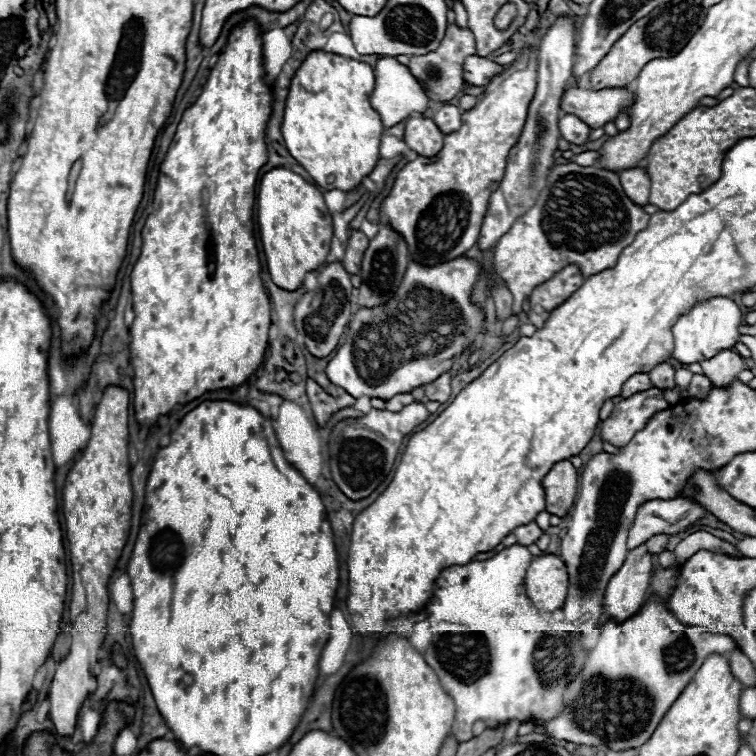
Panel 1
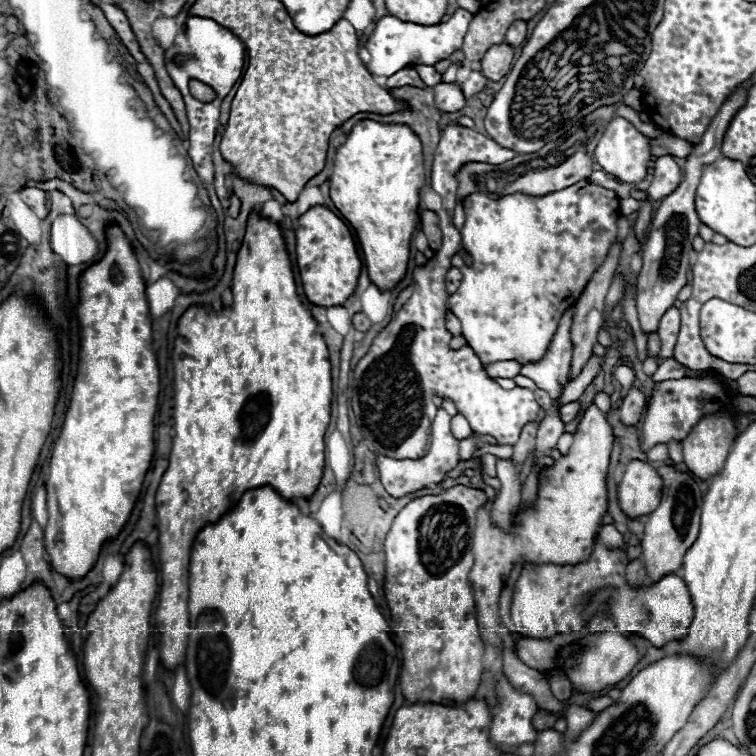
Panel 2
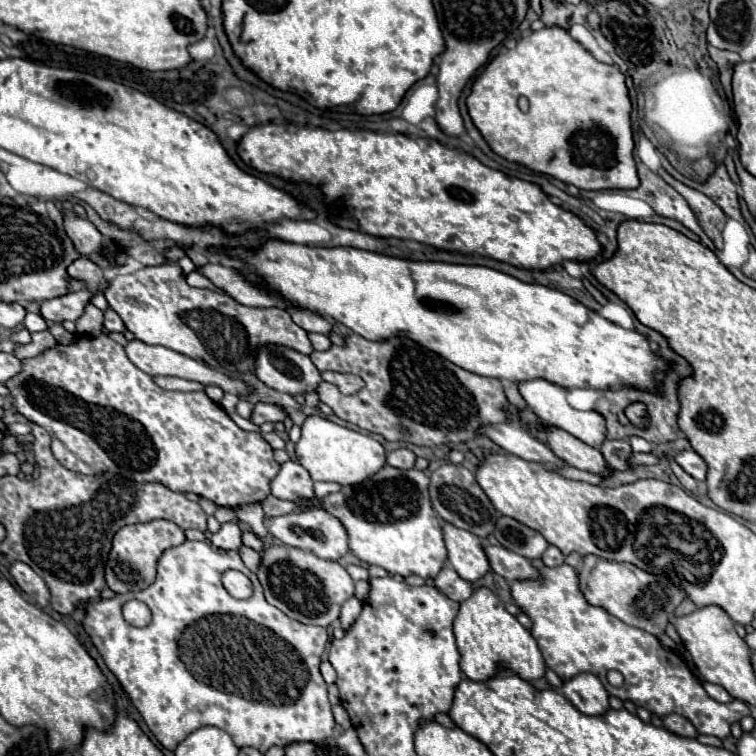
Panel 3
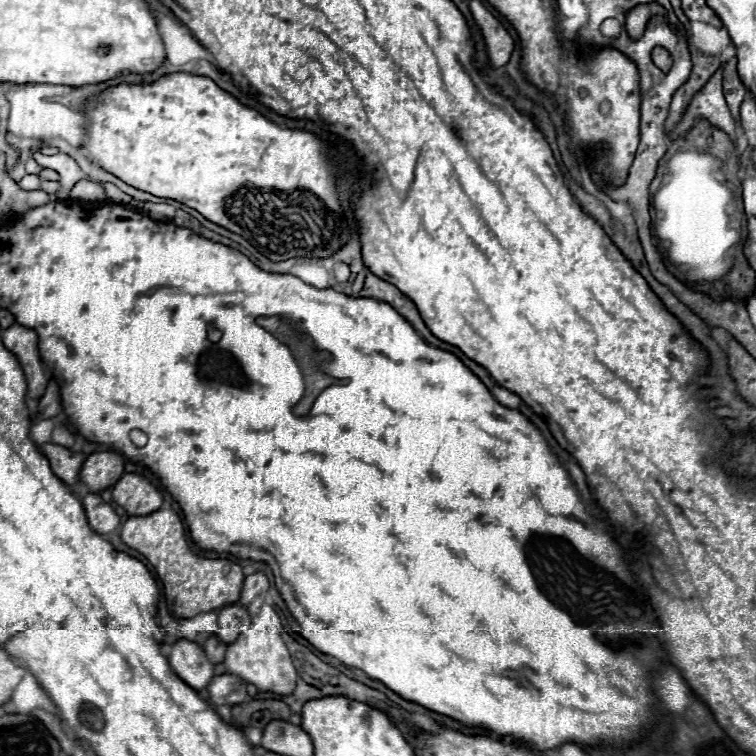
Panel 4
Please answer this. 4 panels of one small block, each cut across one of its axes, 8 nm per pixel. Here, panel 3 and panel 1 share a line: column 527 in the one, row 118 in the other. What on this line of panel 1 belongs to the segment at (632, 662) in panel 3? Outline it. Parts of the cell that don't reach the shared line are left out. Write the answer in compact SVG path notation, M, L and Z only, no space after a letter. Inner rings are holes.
M566 86L562 92L562 100L560 100L560 108L566 114L574 114L578 116L582 122L586 122L590 128L602 128L606 122L612 122L616 118L616 114L620 112L620 108L630 108L632 102L632 92L624 90L624 88L604 88L604 90L584 90L578 86Z

